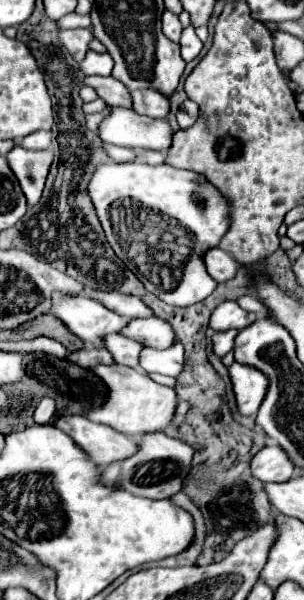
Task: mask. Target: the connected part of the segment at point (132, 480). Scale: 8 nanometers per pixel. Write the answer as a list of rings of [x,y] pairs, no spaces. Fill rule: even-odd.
[[[150,433],[150,435],[142,437],[140,451],[134,457],[120,461],[120,463],[112,463],[106,471],[102,471],[102,481],[108,485],[116,485],[120,489],[126,489],[138,497],[166,499],[182,489],[182,481],[190,473],[194,453],[196,453],[194,447],[184,443],[182,439],[170,437],[166,433],[164,435]]]

